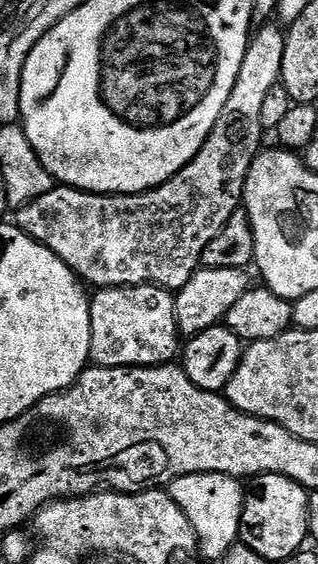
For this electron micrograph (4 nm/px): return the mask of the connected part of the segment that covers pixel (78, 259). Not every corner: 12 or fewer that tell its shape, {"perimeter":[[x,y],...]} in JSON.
{"perimeter":[[286,31],[154,190],[58,185],[17,226],[91,288],[177,293],[243,206]]}

